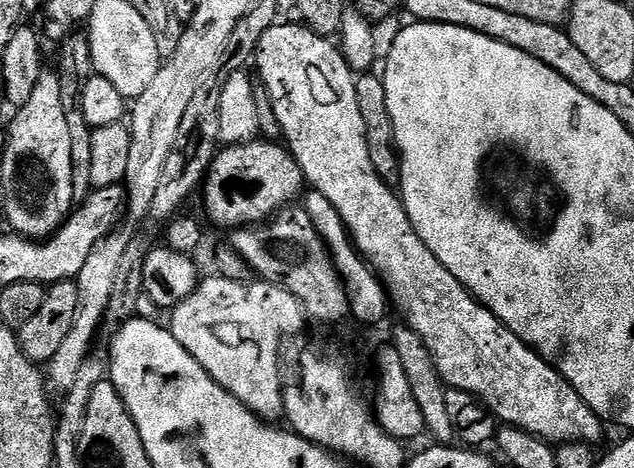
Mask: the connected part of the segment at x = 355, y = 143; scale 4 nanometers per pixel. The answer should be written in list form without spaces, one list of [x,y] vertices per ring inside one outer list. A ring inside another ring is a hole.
[[[275,24],[272,28],[268,28],[268,32],[264,32],[264,36],[260,36],[260,42],[254,52],[252,62],[253,65],[258,65],[259,75],[257,74],[257,77],[260,79],[261,89],[265,90],[266,97],[270,99],[272,108],[276,112],[276,120],[282,129],[282,138],[285,145],[289,149],[290,155],[296,160],[296,164],[300,164],[303,179],[315,191],[323,193],[325,199],[336,208],[336,212],[342,217],[342,225],[345,227],[346,233],[349,234],[355,249],[358,250],[367,265],[374,271],[382,285],[385,286],[385,291],[393,309],[398,309],[406,317],[405,325],[409,329],[415,330],[420,336],[420,340],[424,340],[424,344],[434,361],[434,367],[437,368],[438,375],[442,377],[443,383],[455,390],[477,394],[499,423],[507,426],[518,426],[529,434],[535,434],[538,438],[546,439],[551,444],[564,442],[598,444],[598,441],[602,438],[603,419],[599,418],[596,412],[592,412],[592,408],[588,408],[588,404],[584,404],[584,400],[580,400],[576,388],[572,388],[572,384],[568,384],[568,380],[564,380],[562,373],[549,366],[536,351],[524,345],[487,306],[482,305],[477,298],[471,295],[466,287],[456,280],[456,276],[452,276],[452,272],[448,272],[448,268],[444,268],[440,264],[440,260],[436,260],[436,256],[432,256],[432,252],[424,244],[424,240],[420,240],[416,228],[412,228],[412,220],[408,216],[408,212],[402,207],[401,197],[384,180],[380,180],[376,168],[372,168],[372,158],[368,156],[368,140],[366,139],[366,129],[364,128],[364,116],[360,116],[360,104],[356,104],[356,74],[355,71],[350,69],[346,59],[340,56],[339,47],[329,37],[317,35],[316,32],[303,24],[295,24],[296,26],[282,25]]]

